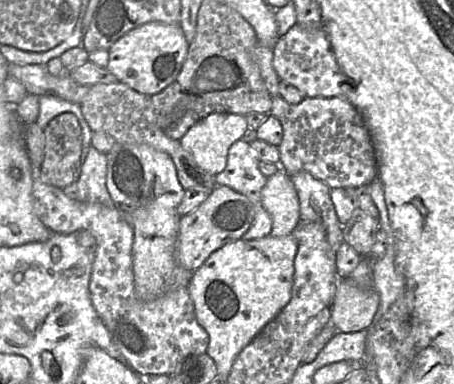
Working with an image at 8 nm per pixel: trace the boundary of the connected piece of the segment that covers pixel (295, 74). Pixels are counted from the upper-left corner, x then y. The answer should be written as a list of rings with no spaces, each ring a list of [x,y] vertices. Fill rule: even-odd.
[[[296,22],[272,49],[272,64],[279,79],[296,87],[303,96],[349,99],[352,82],[340,69],[323,25],[310,27]]]

